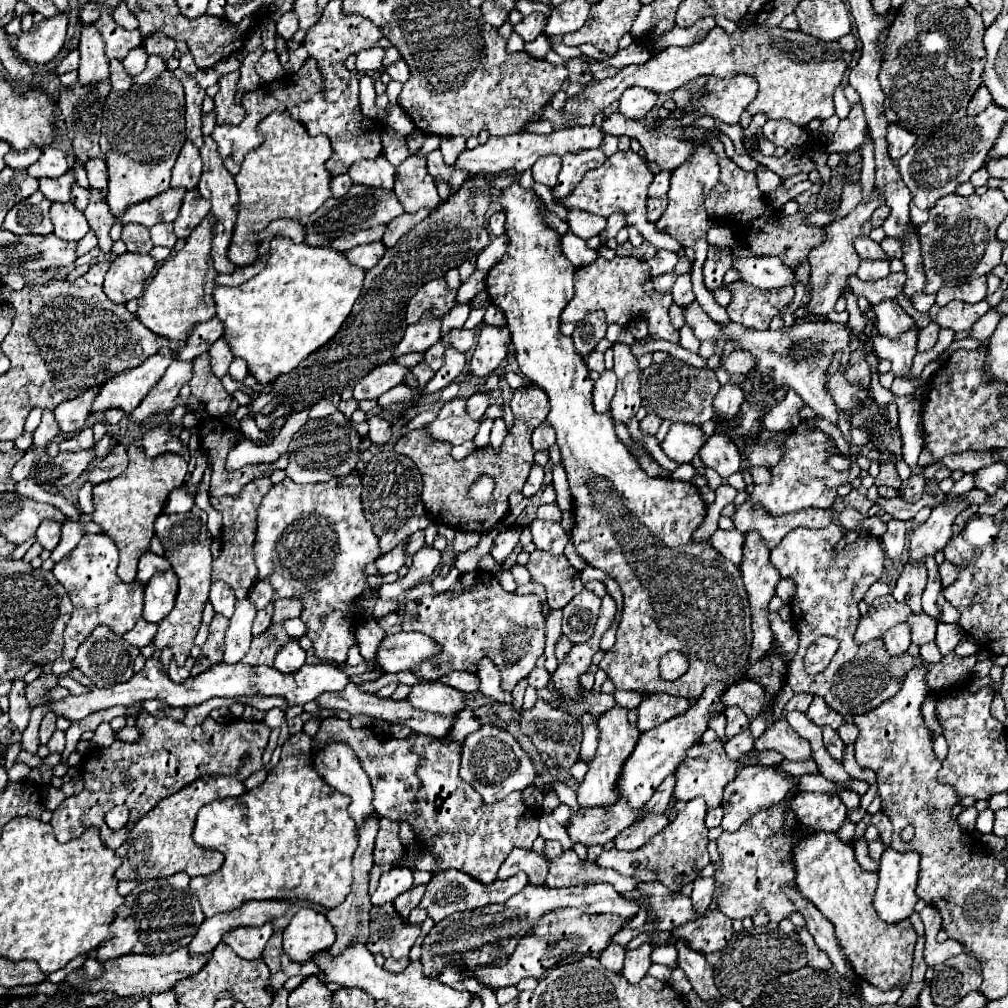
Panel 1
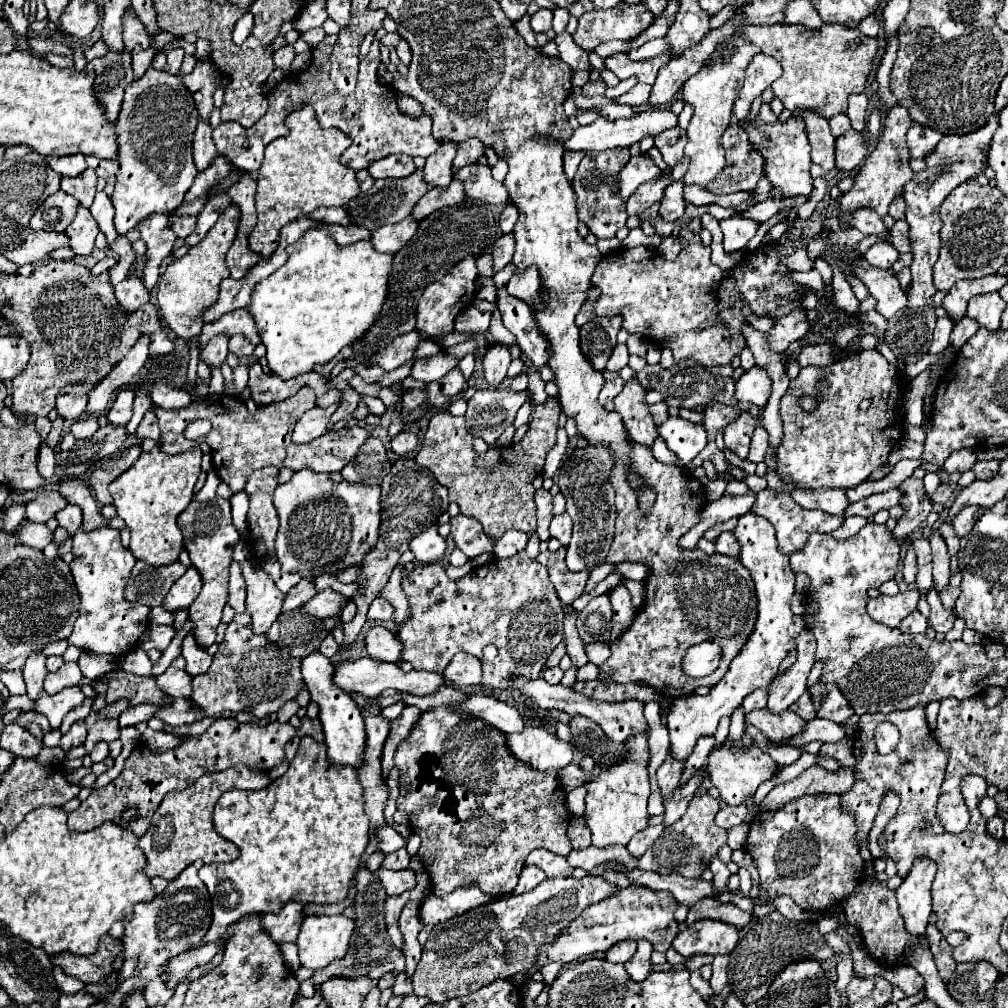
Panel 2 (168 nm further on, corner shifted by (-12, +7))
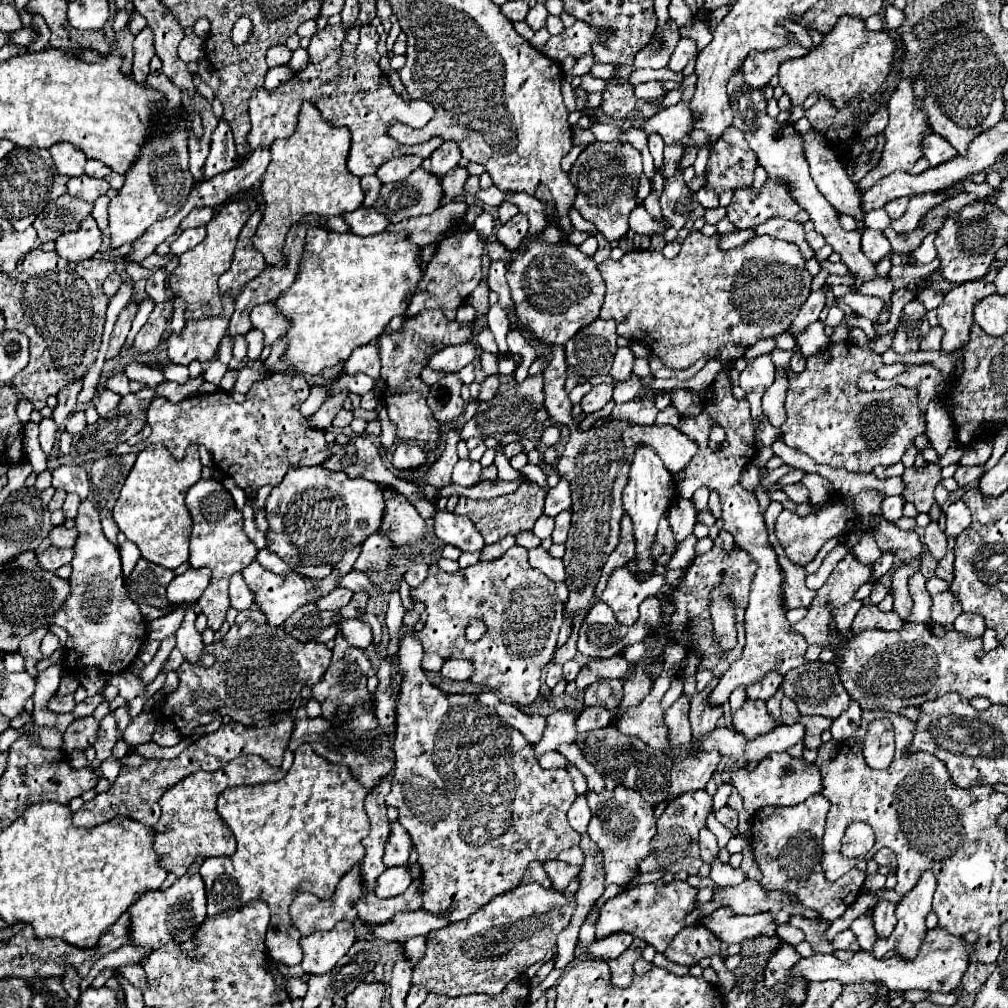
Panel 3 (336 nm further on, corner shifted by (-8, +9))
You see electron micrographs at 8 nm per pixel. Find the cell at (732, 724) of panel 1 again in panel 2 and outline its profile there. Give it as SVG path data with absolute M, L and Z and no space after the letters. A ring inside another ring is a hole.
M756 689L754 693L750 693L746 699L744 699L744 711L752 711L752 709L762 709L766 707L766 699L768 699L768 691L766 689Z

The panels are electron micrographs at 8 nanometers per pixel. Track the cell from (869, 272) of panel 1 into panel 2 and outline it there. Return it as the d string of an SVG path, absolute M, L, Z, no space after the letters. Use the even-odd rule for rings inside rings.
M878 241L864 253L864 259L874 267L890 269L892 263L898 259L898 251L892 247L890 241Z

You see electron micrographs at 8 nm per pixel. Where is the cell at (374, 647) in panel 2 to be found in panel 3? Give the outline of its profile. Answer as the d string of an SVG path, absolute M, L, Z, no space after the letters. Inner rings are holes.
M342 619L342 621L336 621L336 625L340 627L342 635L346 637L346 641L352 645L352 647L358 647L358 649L368 649L374 645L374 639L372 639L372 629L368 623L362 623L358 619Z

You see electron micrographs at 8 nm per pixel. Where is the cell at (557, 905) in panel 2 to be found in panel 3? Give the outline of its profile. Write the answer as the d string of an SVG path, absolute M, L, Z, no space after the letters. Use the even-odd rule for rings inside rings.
M536 883L518 885L508 893L494 897L488 905L472 913L460 923L450 923L444 929L432 931L426 937L426 953L412 971L412 985L424 985L426 991L446 997L460 997L470 993L496 995L512 979L526 973L526 969L546 957L550 949L556 947L556 937L562 933L576 909L576 895L566 895L566 891L544 889Z

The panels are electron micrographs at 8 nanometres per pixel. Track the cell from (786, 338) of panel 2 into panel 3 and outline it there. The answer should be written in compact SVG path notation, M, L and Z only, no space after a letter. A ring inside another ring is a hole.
M826 287L820 289L820 291L816 291L816 293L810 293L810 297L806 299L806 303L800 307L800 313L796 315L796 319L794 319L792 325L788 327L788 333L790 333L790 335L796 337L796 335L802 333L810 323L818 321L818 315L820 315L822 307L826 305L824 291L826 291Z

